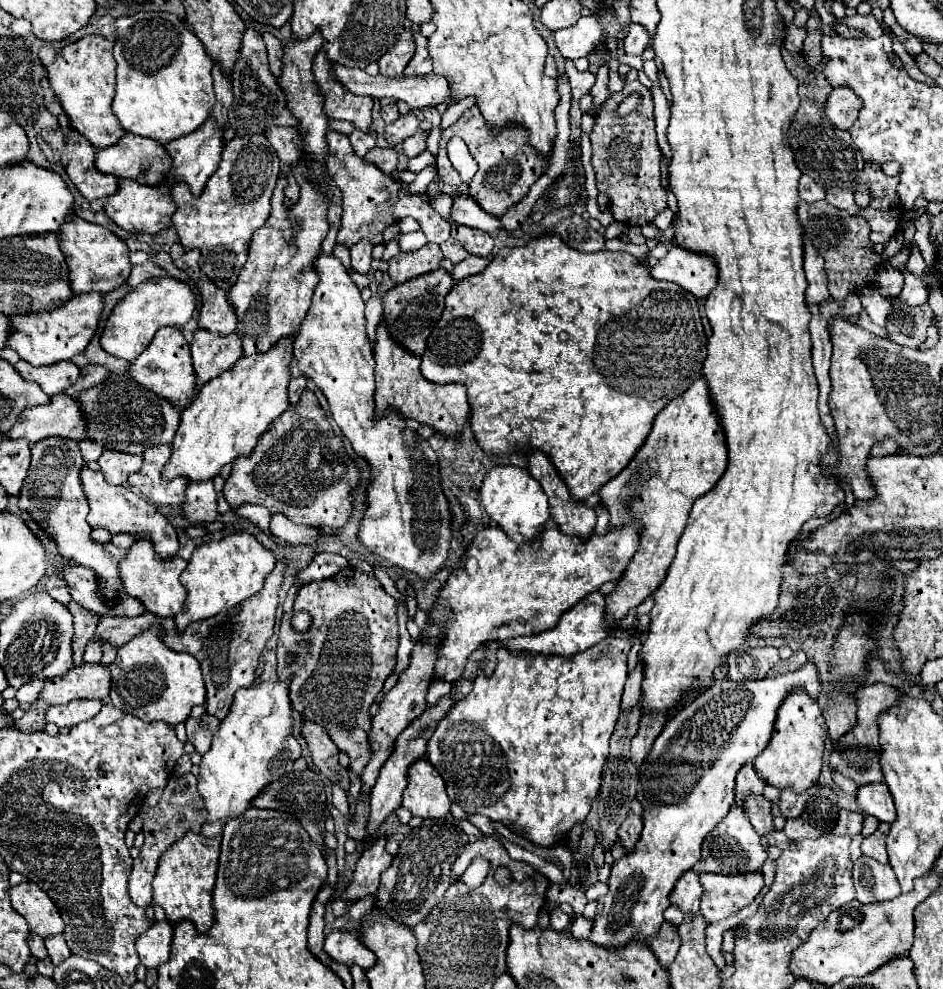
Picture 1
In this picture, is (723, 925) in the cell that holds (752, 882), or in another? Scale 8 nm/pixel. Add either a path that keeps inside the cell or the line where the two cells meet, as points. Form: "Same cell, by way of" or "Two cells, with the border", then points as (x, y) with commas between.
Two cells, with the border (708, 924), (714, 924), (728, 917), (735, 916), (740, 910), (754, 902), (755, 898), (759, 895), (764, 886)

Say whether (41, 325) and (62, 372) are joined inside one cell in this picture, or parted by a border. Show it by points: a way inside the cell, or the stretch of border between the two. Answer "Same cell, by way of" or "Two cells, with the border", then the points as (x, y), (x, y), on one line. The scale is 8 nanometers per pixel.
Two cells, with the border (21, 360), (27, 361), (27, 363), (31, 363), (31, 365), (37, 367), (56, 365), (61, 361), (71, 360)

